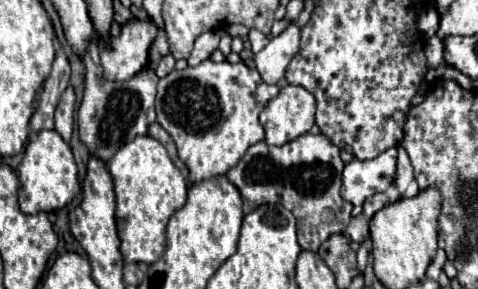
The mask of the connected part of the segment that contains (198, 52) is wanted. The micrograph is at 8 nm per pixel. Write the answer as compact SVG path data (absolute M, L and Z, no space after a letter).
M209 31L209 33L203 33L195 39L195 47L191 51L191 57L187 59L189 61L189 67L195 67L199 65L201 61L209 59L211 53L217 49L219 45L219 39L221 39L221 31Z

